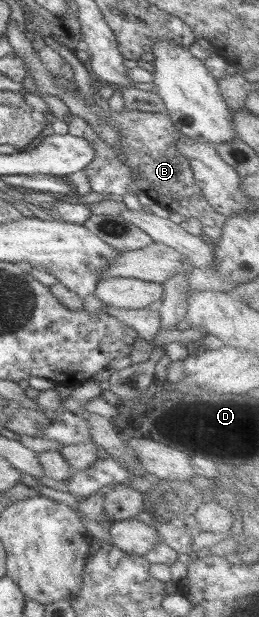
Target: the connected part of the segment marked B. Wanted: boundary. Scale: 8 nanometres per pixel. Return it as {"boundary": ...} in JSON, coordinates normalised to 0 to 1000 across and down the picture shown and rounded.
{"boundary":[[[205,122],[197,126],[228,143],[243,144],[251,152],[305,159],[320,165],[320,172],[336,175],[336,182],[351,182],[351,188],[375,188],[390,198],[440,207],[463,217],[463,233],[456,233],[456,243],[444,245],[440,240],[425,240],[421,233],[405,233],[367,217],[363,207],[320,193],[274,185],[228,191],[236,198],[259,201],[263,216],[274,220],[340,227],[367,241],[367,253],[313,276],[320,285],[332,285],[340,292],[351,311],[429,314],[444,327],[471,327],[471,318],[498,308],[552,311],[568,321],[583,321],[598,331],[653,345],[668,344],[668,347],[695,347],[718,355],[753,353],[764,357],[780,374],[772,382],[807,394],[826,394],[846,386],[873,352],[830,344],[776,318],[768,301],[753,300],[745,290],[737,266],[687,248],[680,240],[680,230],[710,222],[660,201],[653,188],[633,180],[583,183],[471,178],[444,183],[421,178],[417,185],[402,185],[367,169],[351,170],[320,162],[293,136],[228,128],[228,125],[205,125]]]}

